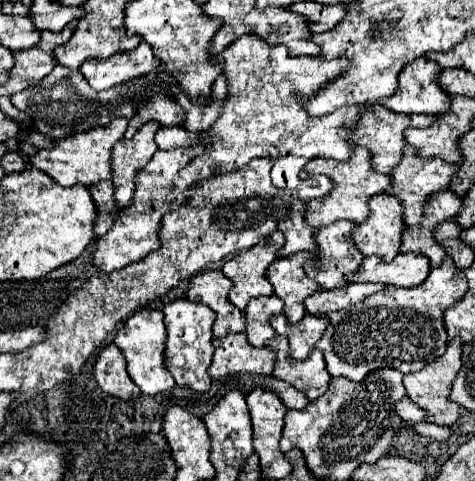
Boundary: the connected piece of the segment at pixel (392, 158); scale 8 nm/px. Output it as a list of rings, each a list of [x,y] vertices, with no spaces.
[[[381,106],[381,108],[375,108],[375,112],[365,112],[361,116],[359,126],[351,136],[351,142],[357,146],[367,146],[371,150],[371,156],[373,156],[373,168],[377,172],[389,174],[401,162],[403,148],[405,148],[405,136],[403,136],[405,128],[425,128],[435,120],[437,120],[437,116],[429,116],[429,114],[405,116],[405,114],[397,114],[397,112],[391,112],[391,110]]]

